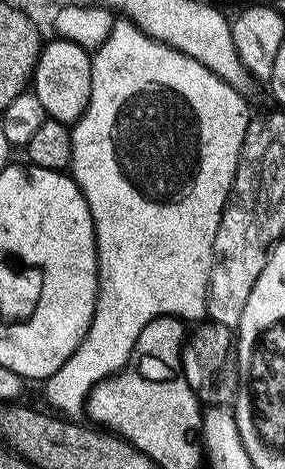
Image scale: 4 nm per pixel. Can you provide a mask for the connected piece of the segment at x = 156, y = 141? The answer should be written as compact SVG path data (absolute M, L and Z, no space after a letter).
M130 20L114 24L107 43L96 50L93 57L93 90L91 103L80 121L72 126L73 131L73 164L71 176L83 191L87 203L91 207L91 215L95 219L97 232L97 254L99 255L99 277L101 290L97 296L95 319L91 323L91 331L83 339L79 351L67 359L67 363L54 377L44 382L45 397L49 400L48 408L69 419L77 419L86 412L89 397L99 383L117 377L130 368L133 352L138 352L141 336L145 328L160 317L180 317L186 323L201 323L206 320L209 311L209 280L213 270L213 248L215 235L219 235L219 223L225 218L225 208L229 205L229 197L233 194L233 184L237 178L238 164L241 162L242 147L245 145L247 131L251 120L251 112L245 106L242 94L227 84L219 75L212 73L201 62L173 49L163 42L145 34L139 26Z

